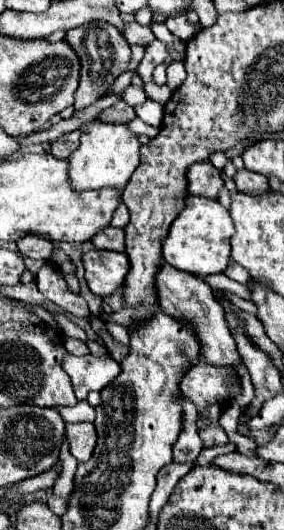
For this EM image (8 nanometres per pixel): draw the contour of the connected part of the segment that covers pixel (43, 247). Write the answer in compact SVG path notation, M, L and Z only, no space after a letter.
M25 235L25 237L17 239L17 251L19 251L21 255L25 255L25 257L47 261L47 259L51 257L53 243L41 239L41 237L37 237L37 235Z

